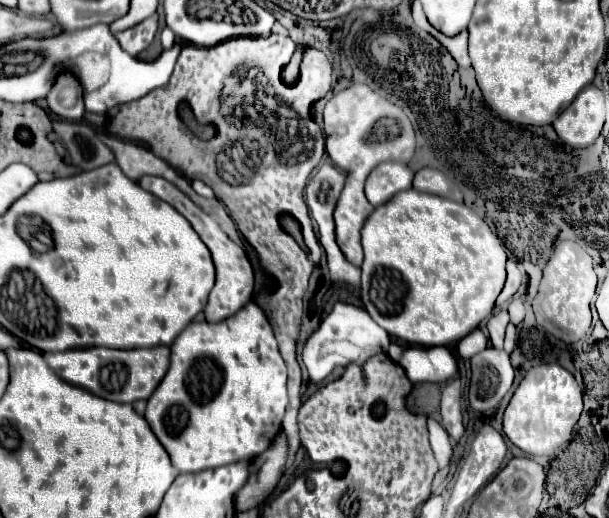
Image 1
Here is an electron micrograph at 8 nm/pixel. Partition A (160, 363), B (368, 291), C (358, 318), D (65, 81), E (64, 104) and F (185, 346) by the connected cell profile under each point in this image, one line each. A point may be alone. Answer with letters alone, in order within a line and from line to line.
A
B
C
D E
F

